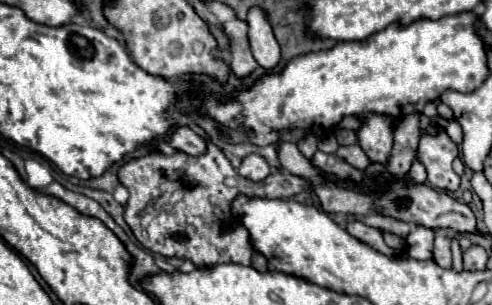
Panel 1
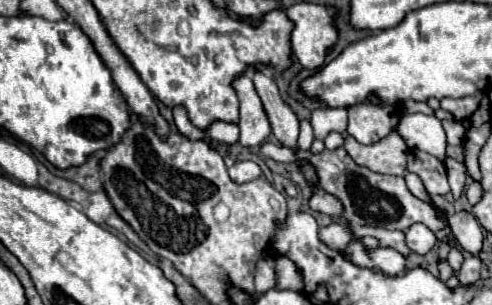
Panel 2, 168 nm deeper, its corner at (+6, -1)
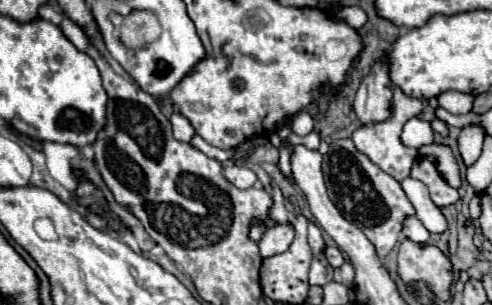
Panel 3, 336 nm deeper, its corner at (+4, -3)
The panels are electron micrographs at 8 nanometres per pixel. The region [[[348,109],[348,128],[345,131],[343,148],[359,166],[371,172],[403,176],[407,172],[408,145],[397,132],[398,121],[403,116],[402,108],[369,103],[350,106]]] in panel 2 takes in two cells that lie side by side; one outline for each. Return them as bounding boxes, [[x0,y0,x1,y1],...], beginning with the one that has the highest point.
[[344,103,403,146],[343,130,408,176]]

